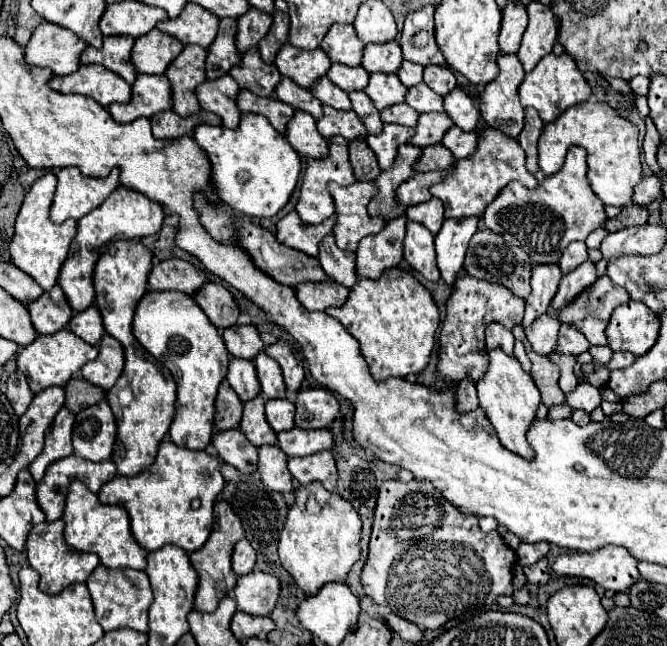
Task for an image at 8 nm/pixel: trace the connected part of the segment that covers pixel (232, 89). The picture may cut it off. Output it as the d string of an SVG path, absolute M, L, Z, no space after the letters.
M225 74L217 80L205 80L203 84L197 86L195 92L203 110L215 112L223 120L225 128L237 128L241 116L235 104L237 90L239 90L237 82L229 74Z

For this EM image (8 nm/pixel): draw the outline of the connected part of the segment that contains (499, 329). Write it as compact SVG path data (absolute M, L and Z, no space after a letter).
M499 322L487 324L487 328L485 328L487 350L493 350L493 348L501 346L507 354L513 356L513 342L515 342L515 338L513 338L511 330L507 330L503 324L499 324Z

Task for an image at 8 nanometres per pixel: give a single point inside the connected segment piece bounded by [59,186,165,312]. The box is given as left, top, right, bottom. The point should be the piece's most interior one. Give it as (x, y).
(125, 214)

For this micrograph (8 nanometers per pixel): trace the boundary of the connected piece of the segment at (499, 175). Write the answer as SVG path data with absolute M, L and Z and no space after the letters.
M485 128L477 134L477 150L473 156L457 160L449 169L443 182L433 184L429 190L435 198L445 204L445 218L465 218L465 216L481 216L485 206L497 196L497 192L507 186L507 182L519 180L527 188L537 184L535 176L525 168L525 152L519 142L509 138L505 132L497 128Z

